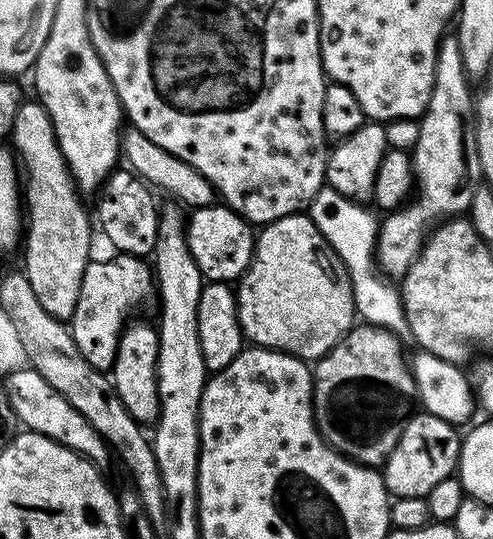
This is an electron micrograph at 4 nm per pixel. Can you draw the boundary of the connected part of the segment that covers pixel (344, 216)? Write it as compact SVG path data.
M325 185L312 198L310 214L317 229L330 241L330 245L339 253L340 260L348 267L348 273L352 277L352 293L356 296L357 316L365 324L385 327L400 337L407 336L408 319L404 315L401 292L397 288L395 291L394 288L387 287L387 285L392 286L387 282L380 283L381 276L374 270L374 252L378 234L377 216L372 216L364 205L353 201L329 185Z

